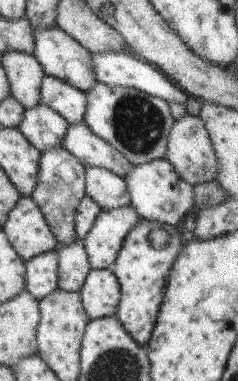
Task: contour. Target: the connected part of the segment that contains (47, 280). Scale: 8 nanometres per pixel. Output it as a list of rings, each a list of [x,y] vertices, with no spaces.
[[[50,251],[25,262],[26,290],[37,300],[58,289],[58,254]]]

